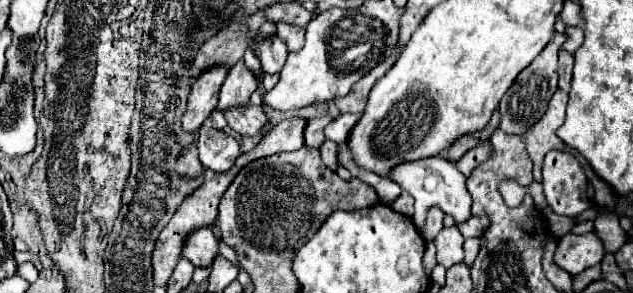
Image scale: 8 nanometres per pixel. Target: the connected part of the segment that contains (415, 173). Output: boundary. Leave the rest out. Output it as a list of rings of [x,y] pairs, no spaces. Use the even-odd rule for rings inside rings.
[[[443,156],[399,164],[389,178],[395,180],[403,190],[407,190],[415,198],[412,219],[418,228],[424,226],[427,213],[433,206],[439,206],[445,214],[453,214],[457,224],[465,222],[471,216],[471,194],[467,192],[467,184],[465,184],[467,176],[463,176],[455,168],[455,164]]]

